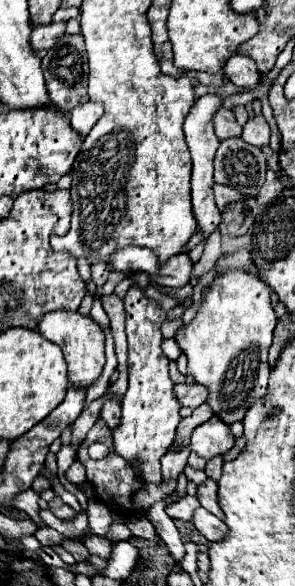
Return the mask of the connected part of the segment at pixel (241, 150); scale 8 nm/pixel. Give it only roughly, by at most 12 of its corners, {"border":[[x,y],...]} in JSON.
{"border":[[241,138],[223,140],[215,182],[257,196],[267,160]]}

